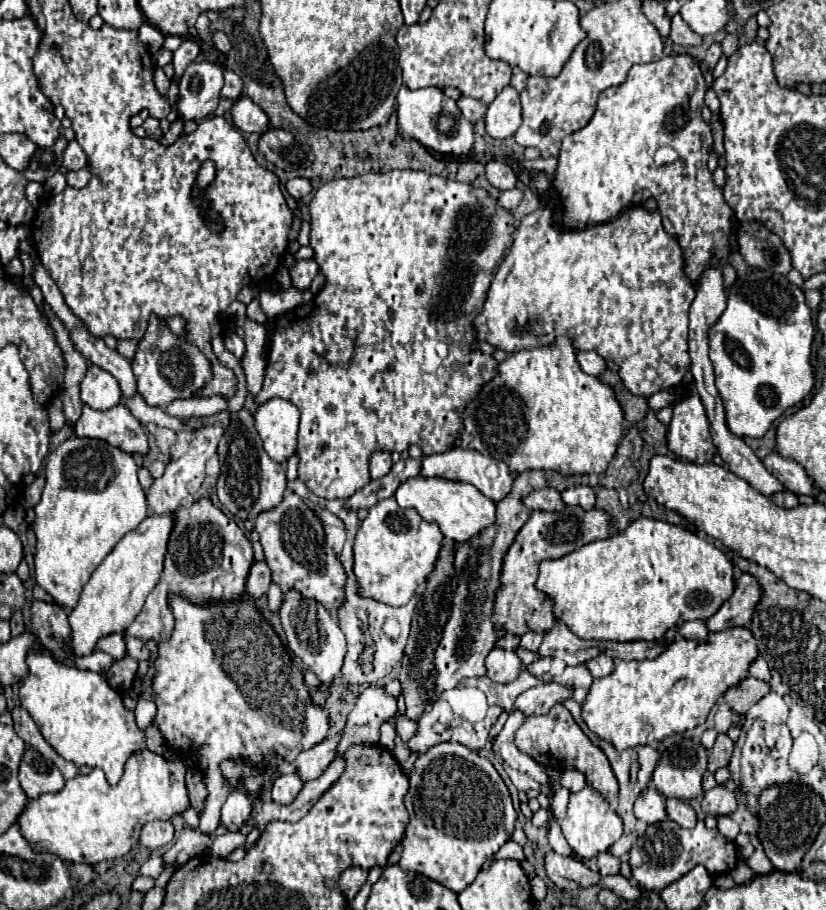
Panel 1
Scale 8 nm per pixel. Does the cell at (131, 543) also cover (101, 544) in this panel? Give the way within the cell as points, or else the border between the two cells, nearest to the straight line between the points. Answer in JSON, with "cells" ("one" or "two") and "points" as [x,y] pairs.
{"cells":"two","points":[[81,595],[84,586],[92,577],[94,570],[104,561],[104,558],[112,552],[116,544],[126,534],[135,530],[150,514]]}

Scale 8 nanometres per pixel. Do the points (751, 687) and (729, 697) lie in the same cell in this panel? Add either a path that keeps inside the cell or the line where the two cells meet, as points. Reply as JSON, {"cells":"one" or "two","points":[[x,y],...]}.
{"cells":"one","points":[[743,701]]}

